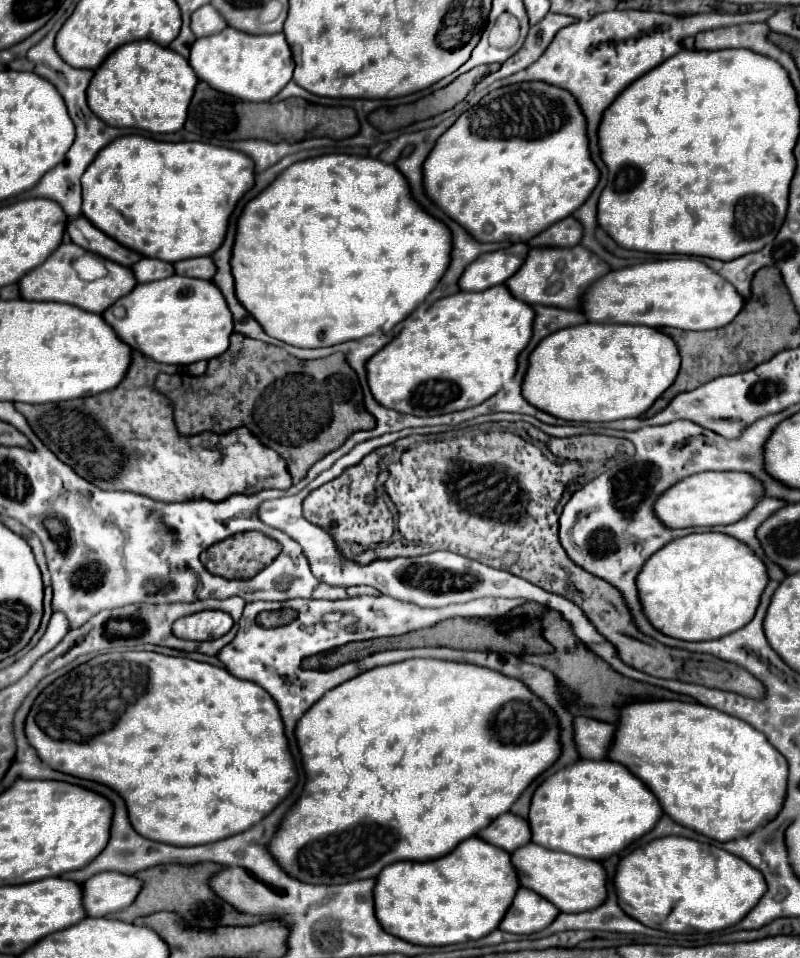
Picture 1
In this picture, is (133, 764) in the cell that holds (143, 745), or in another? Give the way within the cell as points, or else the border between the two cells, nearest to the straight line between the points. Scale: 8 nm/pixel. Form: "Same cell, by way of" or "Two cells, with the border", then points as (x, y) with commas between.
Same cell, by way of (140, 756)

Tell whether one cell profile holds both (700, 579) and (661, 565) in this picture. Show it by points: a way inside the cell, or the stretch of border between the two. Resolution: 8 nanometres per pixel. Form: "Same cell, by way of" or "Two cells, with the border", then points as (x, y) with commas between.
Same cell, by way of (664, 576)

